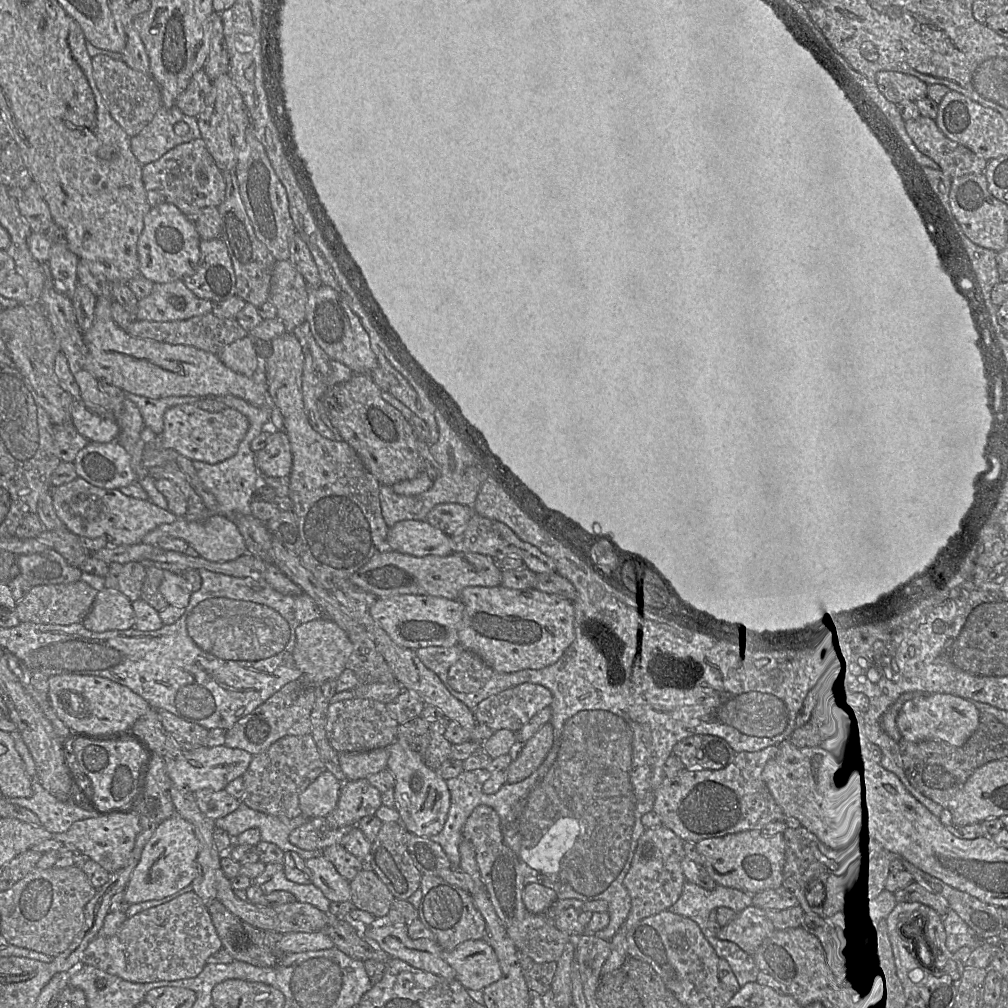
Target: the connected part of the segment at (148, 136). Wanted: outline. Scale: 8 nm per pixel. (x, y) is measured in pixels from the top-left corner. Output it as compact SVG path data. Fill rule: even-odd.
M176 105L171 108L161 106L152 121L139 134L131 138L131 150L140 164L145 166L155 162L172 148L199 138L201 138L201 133L196 117L184 115ZM177 122L185 122L188 125L187 134L179 136L175 133L174 125Z

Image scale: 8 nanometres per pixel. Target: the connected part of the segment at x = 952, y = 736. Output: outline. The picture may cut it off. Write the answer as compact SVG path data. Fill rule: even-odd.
M925 694L906 701L896 717L902 740L938 740L954 747L963 745L979 725L980 712L973 702L951 694Z

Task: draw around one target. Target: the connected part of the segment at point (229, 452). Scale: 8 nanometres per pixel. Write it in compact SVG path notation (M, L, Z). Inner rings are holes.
M182 404L169 408L164 414L162 444L190 459L217 464L233 457L249 429L249 420L233 408L216 413L200 409L195 404Z

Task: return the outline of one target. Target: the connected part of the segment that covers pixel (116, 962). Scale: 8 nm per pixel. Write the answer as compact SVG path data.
M193 891L128 918L113 936L97 935L84 950L80 964L94 966L109 974L135 983L174 981L196 977L205 966L207 958L221 948L221 940L212 923L207 907Z

